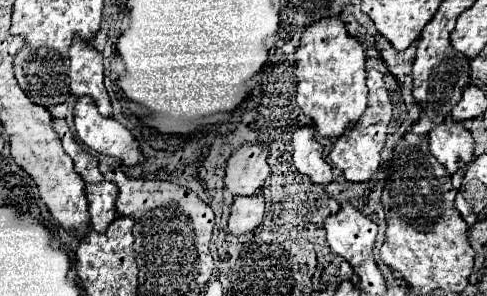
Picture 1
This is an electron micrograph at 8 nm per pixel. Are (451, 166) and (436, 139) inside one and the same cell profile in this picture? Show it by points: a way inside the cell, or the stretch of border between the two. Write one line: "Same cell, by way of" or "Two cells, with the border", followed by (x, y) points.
Same cell, by way of (450, 160)

